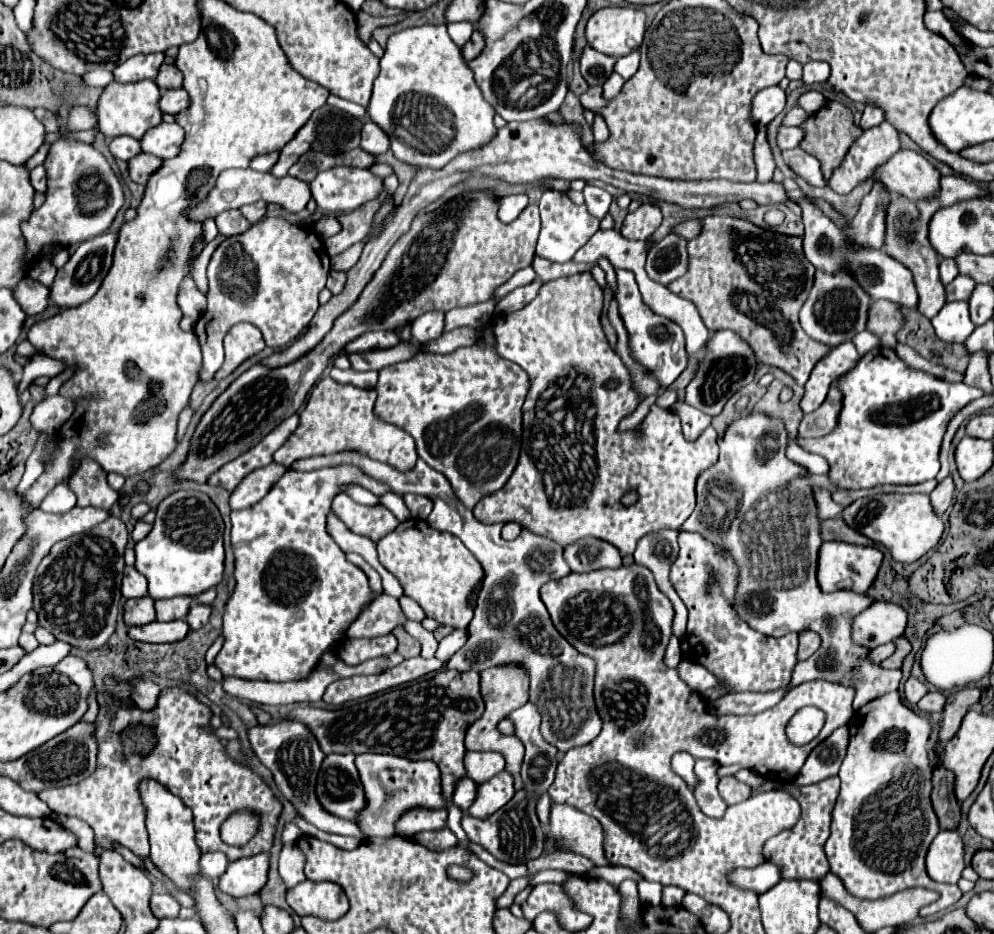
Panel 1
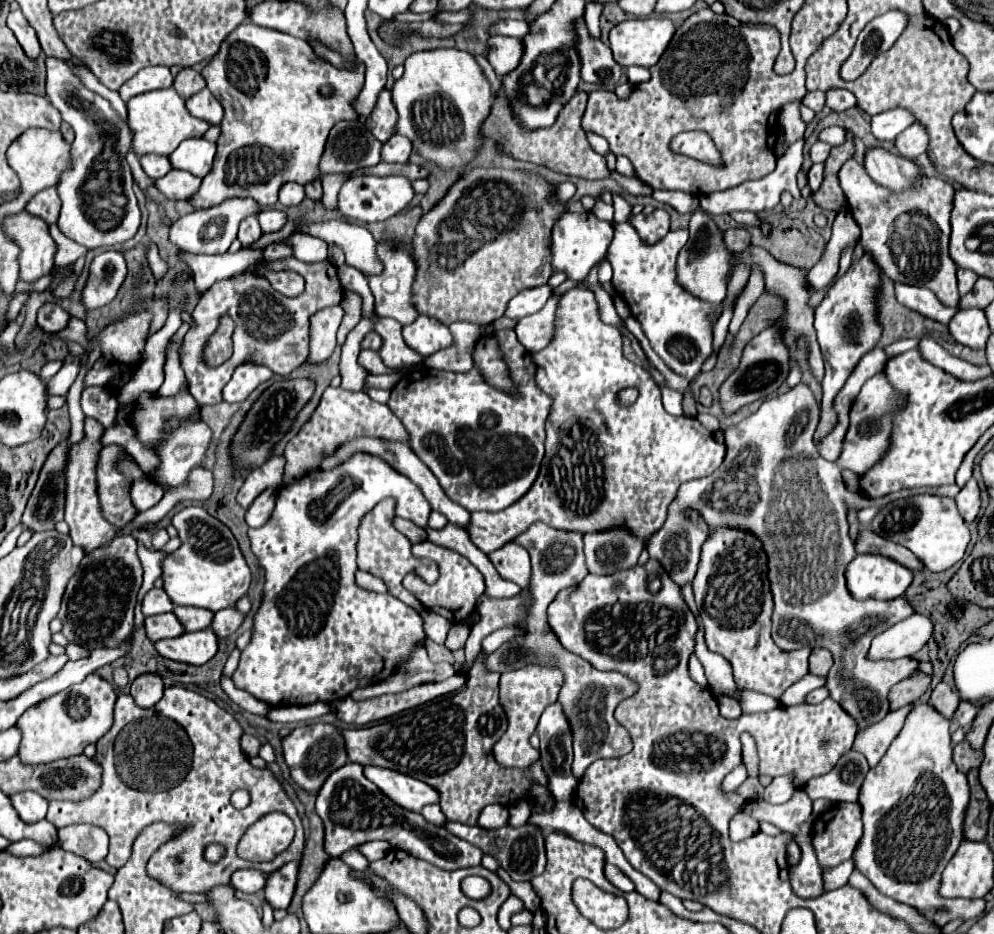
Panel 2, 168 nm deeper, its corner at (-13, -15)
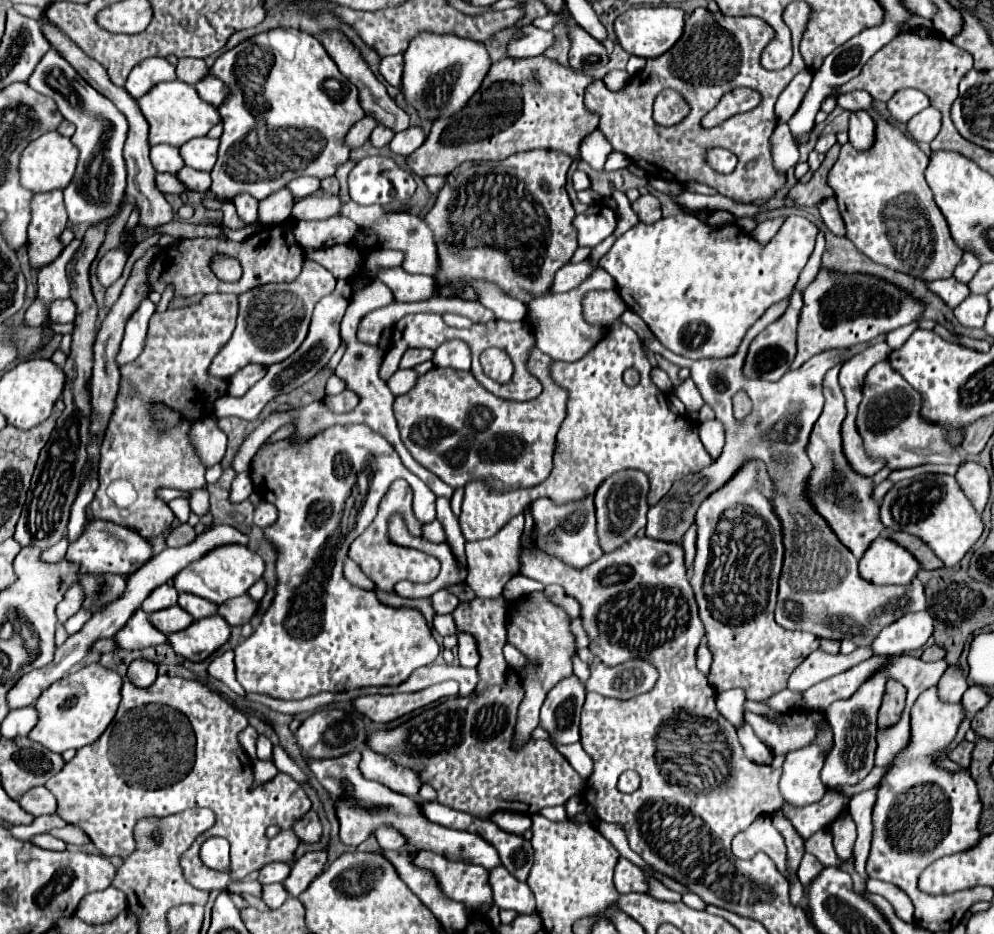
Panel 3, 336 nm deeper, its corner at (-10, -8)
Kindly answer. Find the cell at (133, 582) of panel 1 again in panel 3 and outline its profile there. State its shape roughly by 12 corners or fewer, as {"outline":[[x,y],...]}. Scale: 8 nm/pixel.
{"outline":[[160,585],[146,597],[142,609],[154,613],[172,607],[178,591],[172,585]]}

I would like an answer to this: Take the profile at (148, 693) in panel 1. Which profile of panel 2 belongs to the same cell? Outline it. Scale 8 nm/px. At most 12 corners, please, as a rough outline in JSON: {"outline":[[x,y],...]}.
{"outline":[[137,676],[131,696],[143,708],[155,706],[163,696],[161,676]]}

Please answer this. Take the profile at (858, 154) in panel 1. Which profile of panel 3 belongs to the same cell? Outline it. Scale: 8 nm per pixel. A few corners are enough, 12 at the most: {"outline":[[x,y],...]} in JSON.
{"outline":[[928,107],[906,123],[916,143],[930,143],[940,129],[940,113]]}

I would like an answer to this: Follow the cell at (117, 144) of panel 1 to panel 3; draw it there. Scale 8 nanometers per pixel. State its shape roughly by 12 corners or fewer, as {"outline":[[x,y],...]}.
{"outline":[[172,145],[150,147],[156,171],[176,173],[184,167]]}

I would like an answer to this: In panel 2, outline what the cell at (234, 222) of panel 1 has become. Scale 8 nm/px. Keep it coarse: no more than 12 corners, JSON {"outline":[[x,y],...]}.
{"outline":[[247,216],[239,224],[243,246],[261,236],[257,216]]}

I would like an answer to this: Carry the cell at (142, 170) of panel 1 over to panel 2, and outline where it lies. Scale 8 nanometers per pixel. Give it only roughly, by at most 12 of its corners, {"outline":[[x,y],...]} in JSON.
{"outline":[[171,170],[157,188],[173,200],[197,194],[201,178]]}

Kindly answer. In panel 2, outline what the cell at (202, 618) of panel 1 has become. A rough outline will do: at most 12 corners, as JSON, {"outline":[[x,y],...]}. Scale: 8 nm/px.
{"outline":[[237,608],[215,614],[211,628],[219,638],[233,634],[245,614]]}

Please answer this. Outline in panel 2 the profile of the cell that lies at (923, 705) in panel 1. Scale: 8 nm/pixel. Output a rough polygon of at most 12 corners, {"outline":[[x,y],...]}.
{"outline":[[961,702],[953,722],[971,724],[977,716],[973,702]]}

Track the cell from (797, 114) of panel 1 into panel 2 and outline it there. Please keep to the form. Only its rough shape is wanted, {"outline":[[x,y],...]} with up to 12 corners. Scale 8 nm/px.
{"outline":[[831,126],[819,134],[819,140],[841,146],[847,140],[845,130]]}

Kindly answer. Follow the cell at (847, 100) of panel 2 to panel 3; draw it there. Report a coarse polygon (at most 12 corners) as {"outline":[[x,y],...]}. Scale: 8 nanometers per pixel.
{"outline":[[870,109],[874,149],[849,142],[828,173],[846,237],[922,281],[964,251],[926,183],[930,159]]}

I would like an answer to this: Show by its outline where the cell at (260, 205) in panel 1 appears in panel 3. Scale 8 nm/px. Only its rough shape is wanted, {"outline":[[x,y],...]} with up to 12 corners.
{"outline":[[280,189],[258,203],[262,223],[282,223],[290,217],[294,197]]}

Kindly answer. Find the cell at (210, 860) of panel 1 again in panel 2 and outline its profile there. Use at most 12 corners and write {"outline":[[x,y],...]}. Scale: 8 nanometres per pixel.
{"outline":[[237,870],[231,886],[247,894],[261,894],[267,874]]}

